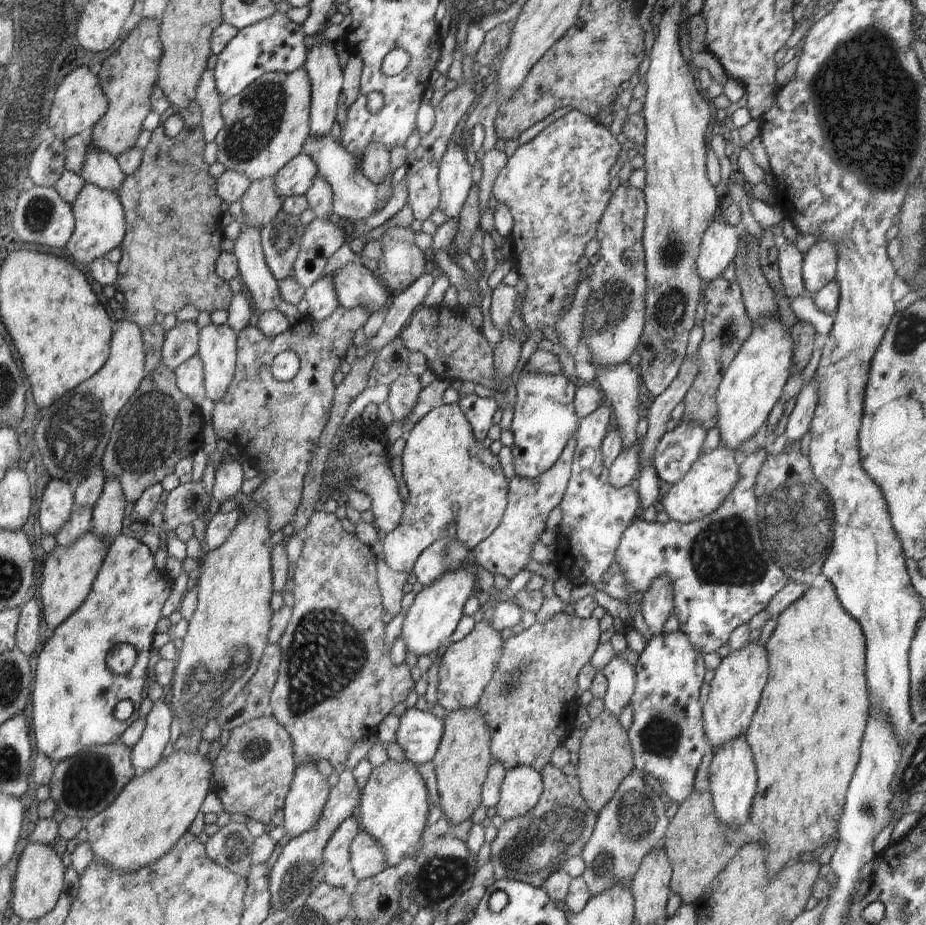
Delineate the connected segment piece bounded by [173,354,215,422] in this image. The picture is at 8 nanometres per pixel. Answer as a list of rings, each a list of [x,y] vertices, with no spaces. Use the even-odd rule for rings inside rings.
[[[199,355],[185,360],[173,371],[177,387],[196,403],[201,409],[204,420],[209,422],[213,418],[215,402],[207,396],[203,364]]]

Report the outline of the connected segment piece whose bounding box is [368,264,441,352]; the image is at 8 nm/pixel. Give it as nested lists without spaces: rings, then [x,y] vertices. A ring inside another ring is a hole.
[[[438,265],[434,267],[430,273],[424,273],[420,275],[418,280],[415,280],[410,286],[400,292],[393,293],[392,299],[387,309],[386,318],[384,324],[378,330],[377,335],[370,339],[369,348],[370,351],[378,352],[383,346],[389,344],[392,339],[395,339],[400,332],[400,329],[406,324],[412,313],[423,305],[423,300],[428,294],[428,290],[436,276],[440,274],[441,270]]]

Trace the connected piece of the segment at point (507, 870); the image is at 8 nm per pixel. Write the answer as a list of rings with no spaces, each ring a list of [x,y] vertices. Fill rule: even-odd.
[[[552,763],[545,764],[540,770],[544,790],[538,804],[526,814],[502,822],[494,840],[491,842],[489,862],[494,868],[496,881],[522,881],[535,887],[542,887],[546,879],[557,870],[563,868],[564,863],[572,857],[577,857],[587,845],[592,836],[597,816],[588,806],[580,794],[579,780],[575,775],[565,775],[561,769]]]

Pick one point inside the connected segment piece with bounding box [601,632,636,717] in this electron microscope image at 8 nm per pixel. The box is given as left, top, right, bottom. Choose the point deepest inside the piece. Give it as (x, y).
(620, 674)

